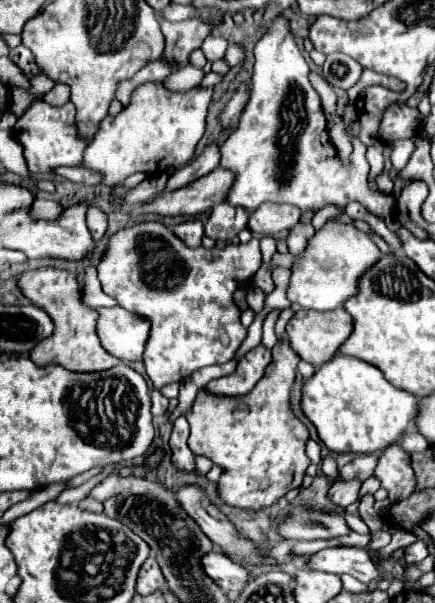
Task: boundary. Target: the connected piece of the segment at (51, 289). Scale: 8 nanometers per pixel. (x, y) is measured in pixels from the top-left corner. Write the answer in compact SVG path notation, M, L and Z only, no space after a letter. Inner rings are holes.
M37 269L37 271L29 271L29 273L23 273L19 277L19 287L23 291L23 295L27 299L33 301L33 305L45 309L49 313L49 317L53 319L55 323L55 333L47 339L47 341L41 341L31 353L31 361L37 363L37 365L61 365L63 369L69 369L69 371L75 371L75 373L95 373L95 371L103 371L103 369L111 369L119 363L117 357L109 355L99 339L97 339L97 333L95 333L95 319L97 319L97 313L95 309L89 309L81 303L81 287L77 285L77 277L73 273L67 273L67 271L57 271L57 269Z

